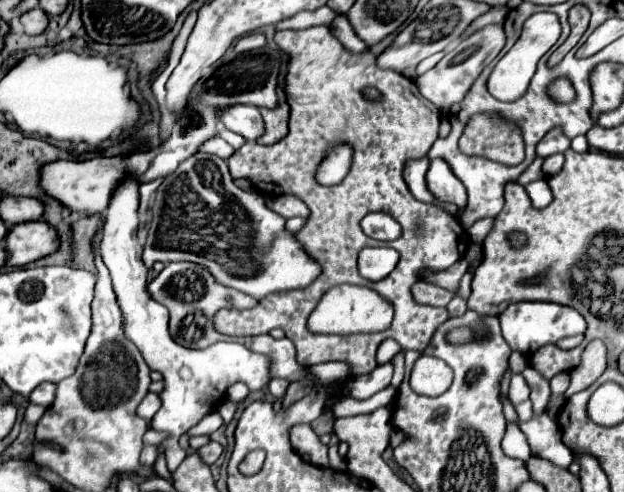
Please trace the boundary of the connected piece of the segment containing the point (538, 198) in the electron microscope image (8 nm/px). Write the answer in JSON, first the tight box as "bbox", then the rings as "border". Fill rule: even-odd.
{"bbox":[525,179,553,209],"border":[[[545,179],[529,183],[529,185],[525,185],[525,189],[527,189],[527,193],[529,193],[529,197],[531,197],[531,201],[535,203],[537,209],[543,209],[543,207],[547,207],[547,203],[553,201],[553,193],[551,193]]]}

